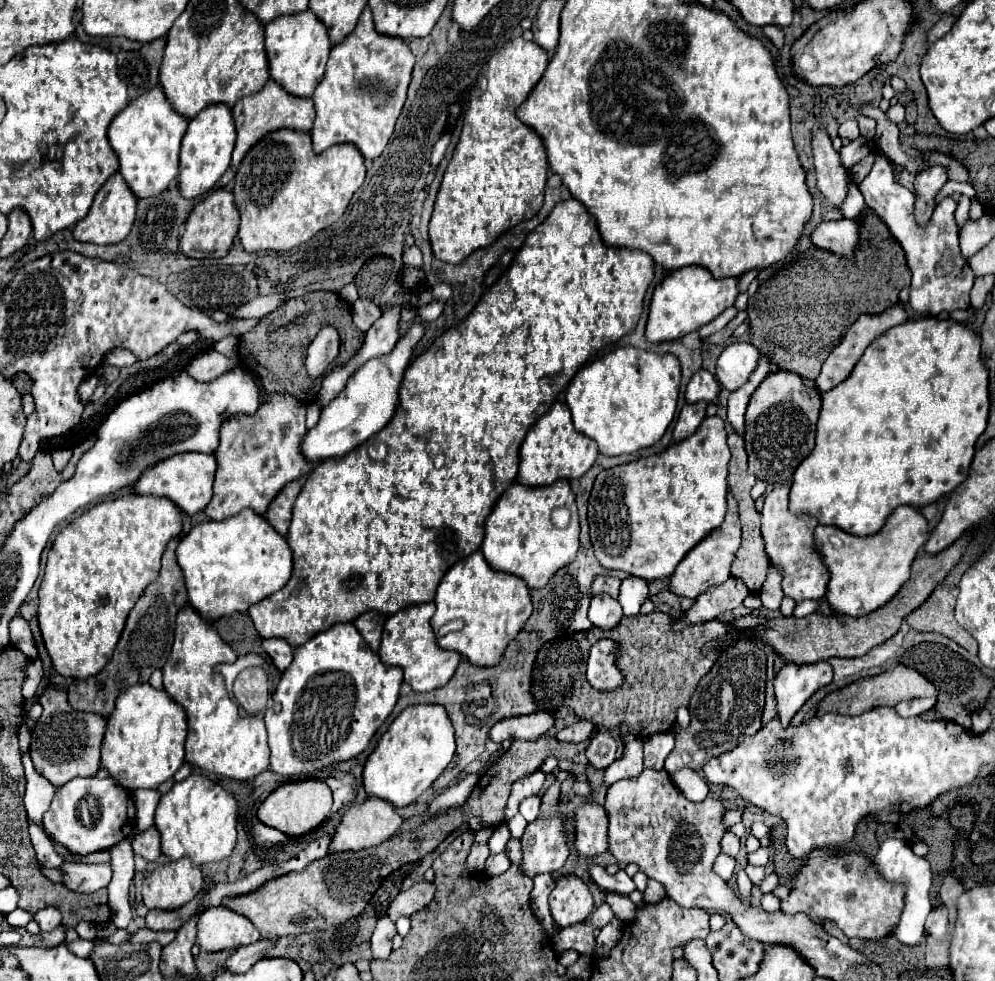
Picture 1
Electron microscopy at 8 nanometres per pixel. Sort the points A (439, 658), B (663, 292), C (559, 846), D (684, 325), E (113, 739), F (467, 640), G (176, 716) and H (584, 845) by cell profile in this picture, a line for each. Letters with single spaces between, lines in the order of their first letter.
A
B D
C
E G
F
H

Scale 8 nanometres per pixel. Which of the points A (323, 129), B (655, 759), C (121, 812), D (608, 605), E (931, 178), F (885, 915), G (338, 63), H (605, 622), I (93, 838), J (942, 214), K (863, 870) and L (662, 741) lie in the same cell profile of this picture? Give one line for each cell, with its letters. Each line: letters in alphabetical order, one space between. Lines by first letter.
A G
B L
C I
D H
E
F K
J

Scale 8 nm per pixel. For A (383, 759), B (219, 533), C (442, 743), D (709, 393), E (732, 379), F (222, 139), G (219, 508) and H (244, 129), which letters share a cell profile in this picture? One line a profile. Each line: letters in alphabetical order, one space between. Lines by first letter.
A C
B
D
E
F
G
H

